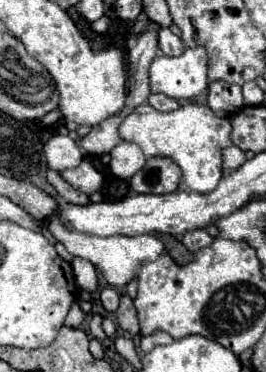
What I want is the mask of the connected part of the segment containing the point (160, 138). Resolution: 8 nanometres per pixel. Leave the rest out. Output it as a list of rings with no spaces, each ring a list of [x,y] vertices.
[[[149,103],[139,105],[119,127],[121,139],[135,143],[147,157],[167,157],[181,167],[181,187],[195,193],[211,193],[223,171],[221,151],[231,145],[231,123],[225,117],[215,117],[207,105],[183,105],[177,111],[161,113]]]

